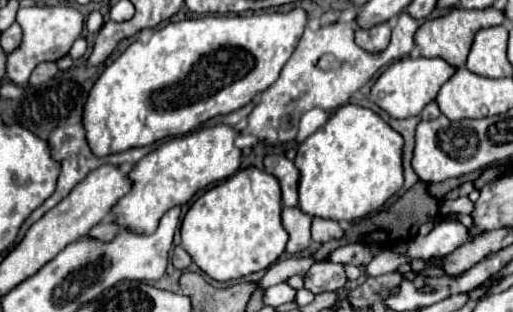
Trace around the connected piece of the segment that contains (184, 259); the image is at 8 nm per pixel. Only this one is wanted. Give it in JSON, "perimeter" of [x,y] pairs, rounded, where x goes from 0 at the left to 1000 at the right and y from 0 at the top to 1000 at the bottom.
{"perimeter":[[[343,788],[343,795],[339,795],[339,821],[335,821],[335,846],[339,846],[343,859],[351,859],[351,865],[363,865],[363,859],[370,853],[370,840],[374,840],[370,814],[366,814],[355,788]]]}

